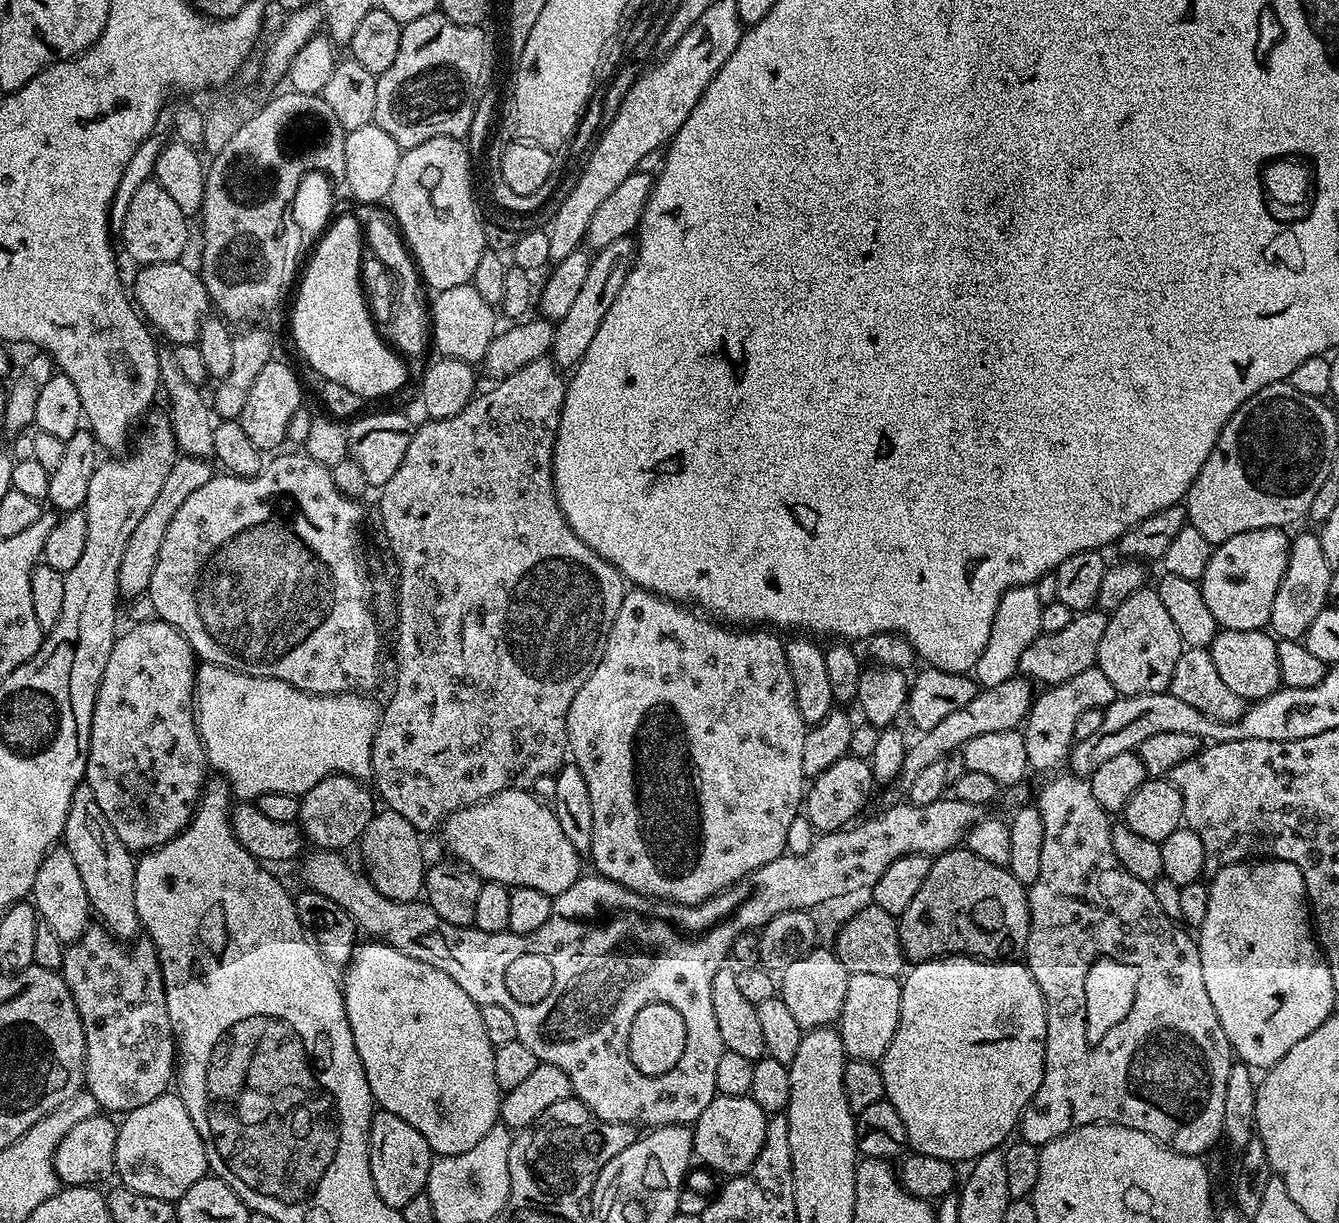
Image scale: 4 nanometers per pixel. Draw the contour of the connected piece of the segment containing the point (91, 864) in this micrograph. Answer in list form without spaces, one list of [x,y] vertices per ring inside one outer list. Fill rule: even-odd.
[[[87,782],[74,790],[74,798],[66,814],[62,844],[67,848],[68,856],[74,858],[74,866],[78,866],[78,875],[82,878],[82,886],[86,886],[88,903],[95,919],[97,916],[100,919],[97,921],[117,940],[135,941],[142,932],[134,902],[136,860],[122,838],[114,834],[114,826],[106,822],[106,814],[102,814],[102,809],[98,807],[98,798],[94,798],[94,790],[90,790]]]

